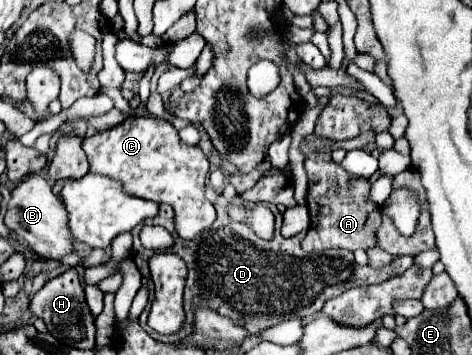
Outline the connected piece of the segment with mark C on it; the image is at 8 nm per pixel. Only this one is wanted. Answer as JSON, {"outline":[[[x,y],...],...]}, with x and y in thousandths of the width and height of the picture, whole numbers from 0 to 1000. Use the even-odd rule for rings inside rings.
{"outline":[[[269,332],[227,372],[206,372],[180,389],[176,423],[189,445],[193,485],[261,513],[269,546],[362,575],[375,625],[371,648],[383,670],[405,676],[456,625],[456,586],[430,546],[443,456],[426,417],[388,406],[375,366],[345,332]]]}

